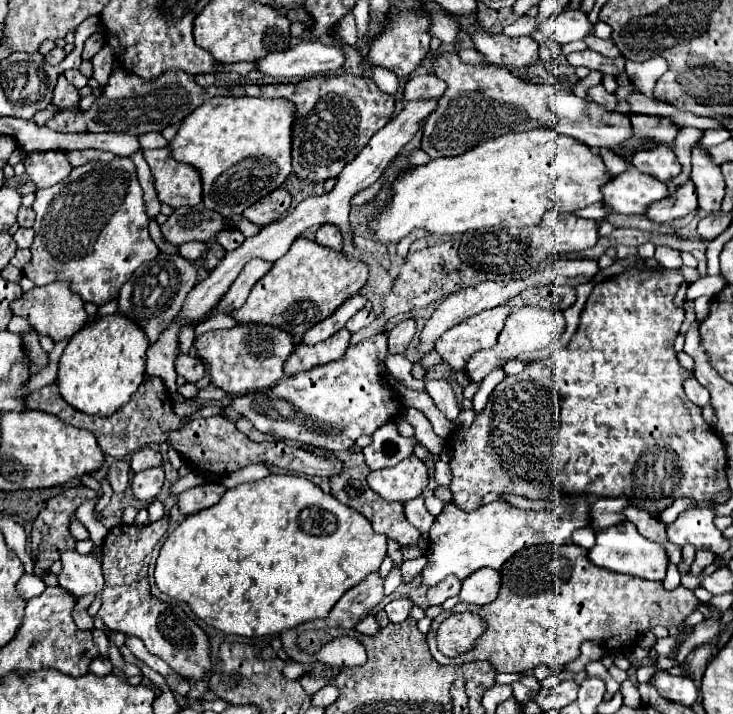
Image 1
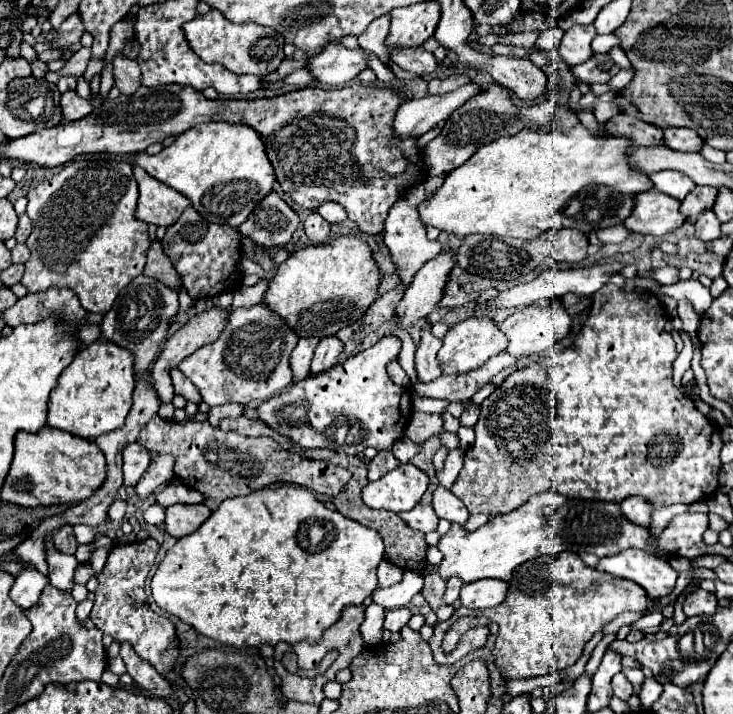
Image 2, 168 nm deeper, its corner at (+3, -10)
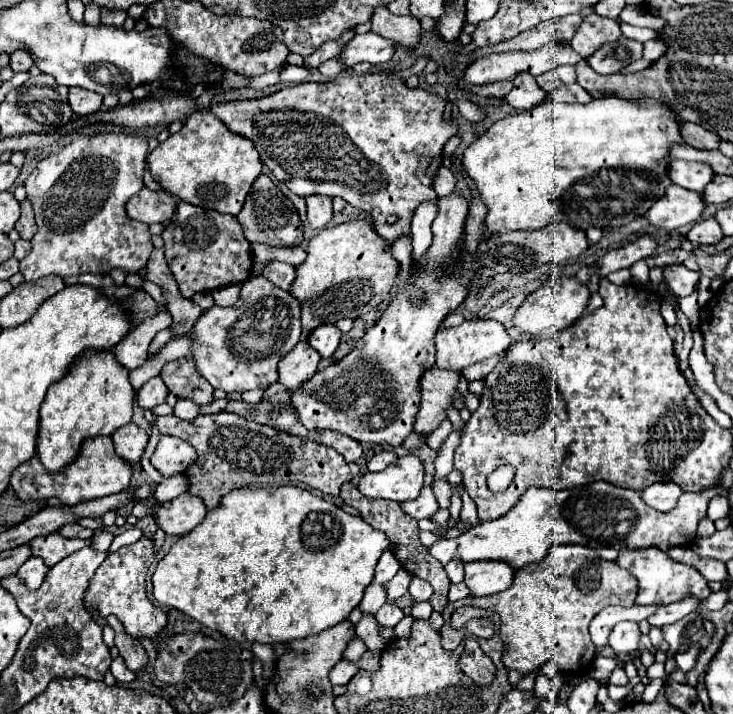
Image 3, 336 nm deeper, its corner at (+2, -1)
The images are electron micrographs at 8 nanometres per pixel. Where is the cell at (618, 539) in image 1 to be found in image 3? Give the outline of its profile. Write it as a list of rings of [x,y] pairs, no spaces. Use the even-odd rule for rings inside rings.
[[[620,549],[616,563],[638,579],[638,595],[636,595],[638,605],[670,605],[686,597],[704,601],[712,593],[708,581],[702,575],[694,573],[694,569],[686,565],[670,561],[670,557],[666,557],[666,553],[660,549],[636,549],[636,551]]]

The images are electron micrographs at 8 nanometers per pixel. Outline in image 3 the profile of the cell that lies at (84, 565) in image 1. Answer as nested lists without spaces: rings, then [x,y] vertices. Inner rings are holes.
[[[50,533],[46,537],[38,537],[30,541],[30,549],[34,557],[40,557],[44,559],[48,567],[54,567],[66,555],[86,547],[86,541],[92,541],[92,537],[90,539],[64,539],[60,533]]]

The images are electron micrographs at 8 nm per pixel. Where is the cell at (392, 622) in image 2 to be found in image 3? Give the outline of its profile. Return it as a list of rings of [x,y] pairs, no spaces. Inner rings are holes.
[[[386,603],[378,609],[378,613],[374,617],[376,617],[378,625],[382,625],[382,627],[396,627],[396,623],[404,617],[404,613],[394,603]]]

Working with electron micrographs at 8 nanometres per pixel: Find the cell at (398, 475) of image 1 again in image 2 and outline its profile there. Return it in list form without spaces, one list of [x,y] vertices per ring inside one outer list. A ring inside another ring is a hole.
[[[401,464],[393,472],[385,474],[377,482],[369,482],[363,488],[363,502],[371,508],[383,508],[389,512],[413,510],[425,494],[429,478],[413,464]]]

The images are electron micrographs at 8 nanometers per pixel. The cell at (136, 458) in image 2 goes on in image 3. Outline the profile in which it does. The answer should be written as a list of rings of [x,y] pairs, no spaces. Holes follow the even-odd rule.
[[[130,423],[130,425],[124,425],[122,429],[118,429],[114,435],[112,435],[112,441],[114,441],[114,449],[120,457],[124,457],[126,461],[130,461],[132,465],[136,465],[146,449],[146,443],[148,443],[148,435],[144,429],[140,429],[138,425]]]

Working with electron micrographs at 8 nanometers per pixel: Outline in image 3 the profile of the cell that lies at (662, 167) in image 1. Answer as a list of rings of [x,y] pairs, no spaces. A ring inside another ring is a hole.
[[[672,159],[670,161],[670,179],[672,183],[690,189],[690,191],[702,191],[712,179],[714,179],[714,169],[708,163],[698,163],[698,161],[682,161],[682,159]]]

